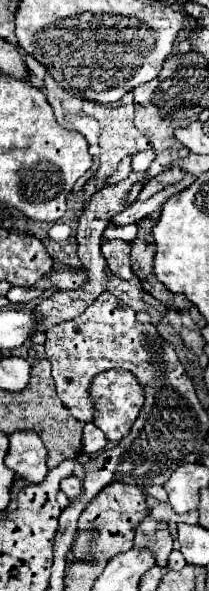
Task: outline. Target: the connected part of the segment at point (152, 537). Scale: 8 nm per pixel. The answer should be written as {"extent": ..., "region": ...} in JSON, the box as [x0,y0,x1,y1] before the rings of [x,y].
{"extent":[134,517,172,569],"region":[[[146,517],[136,529],[134,547],[152,551],[156,557],[156,565],[160,565],[162,569],[168,569],[168,555],[172,553],[172,535],[166,523]]]}

